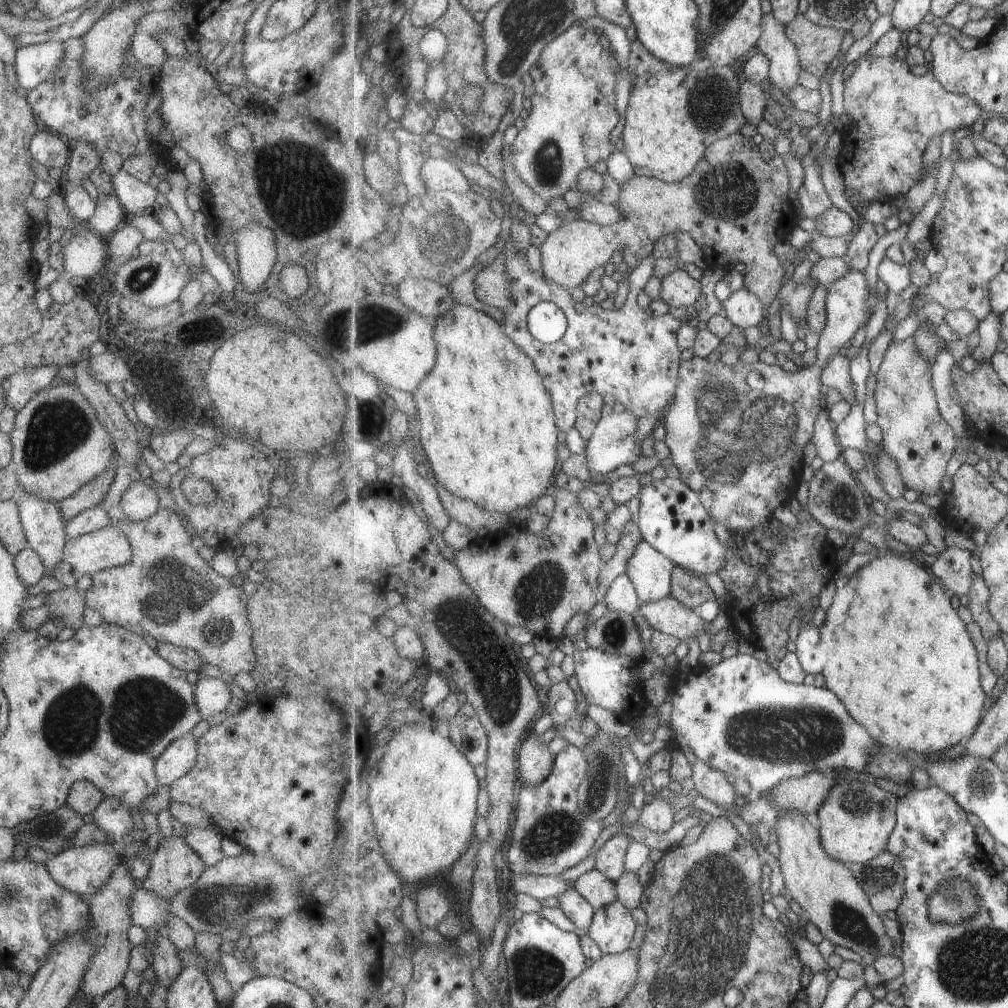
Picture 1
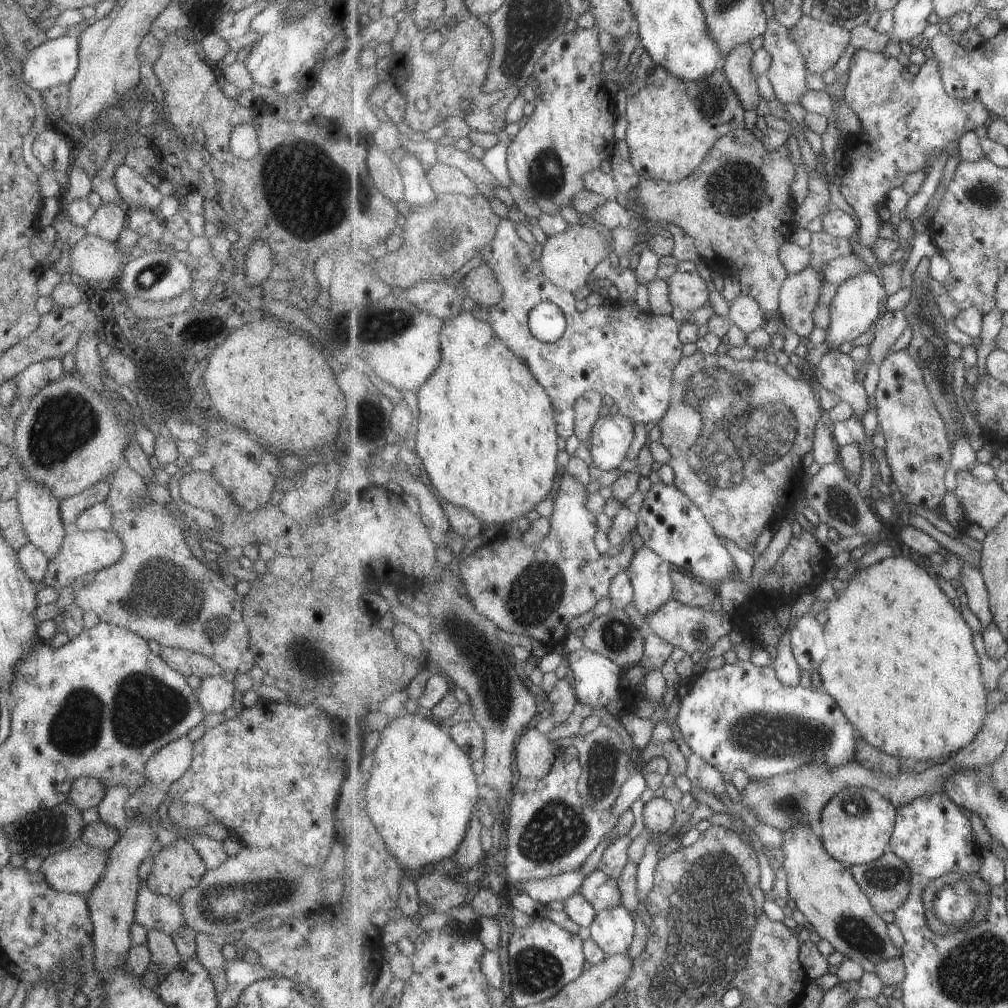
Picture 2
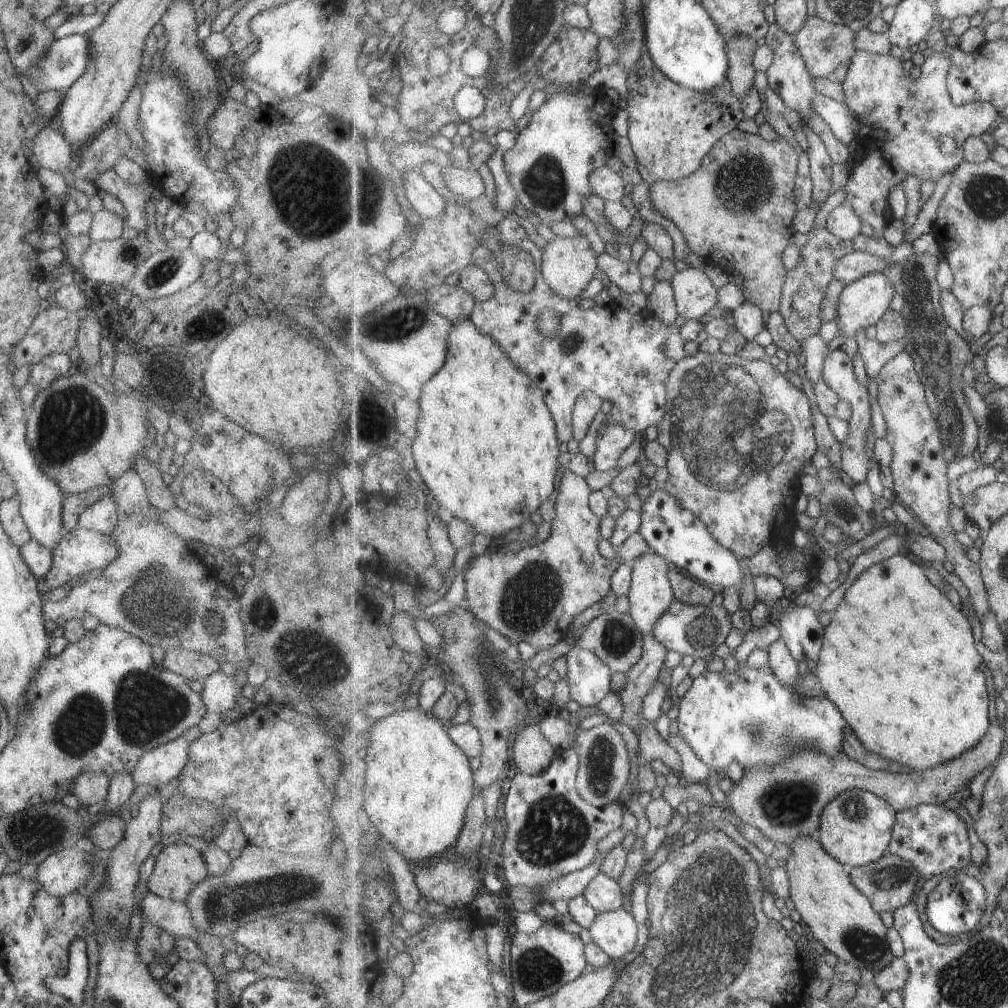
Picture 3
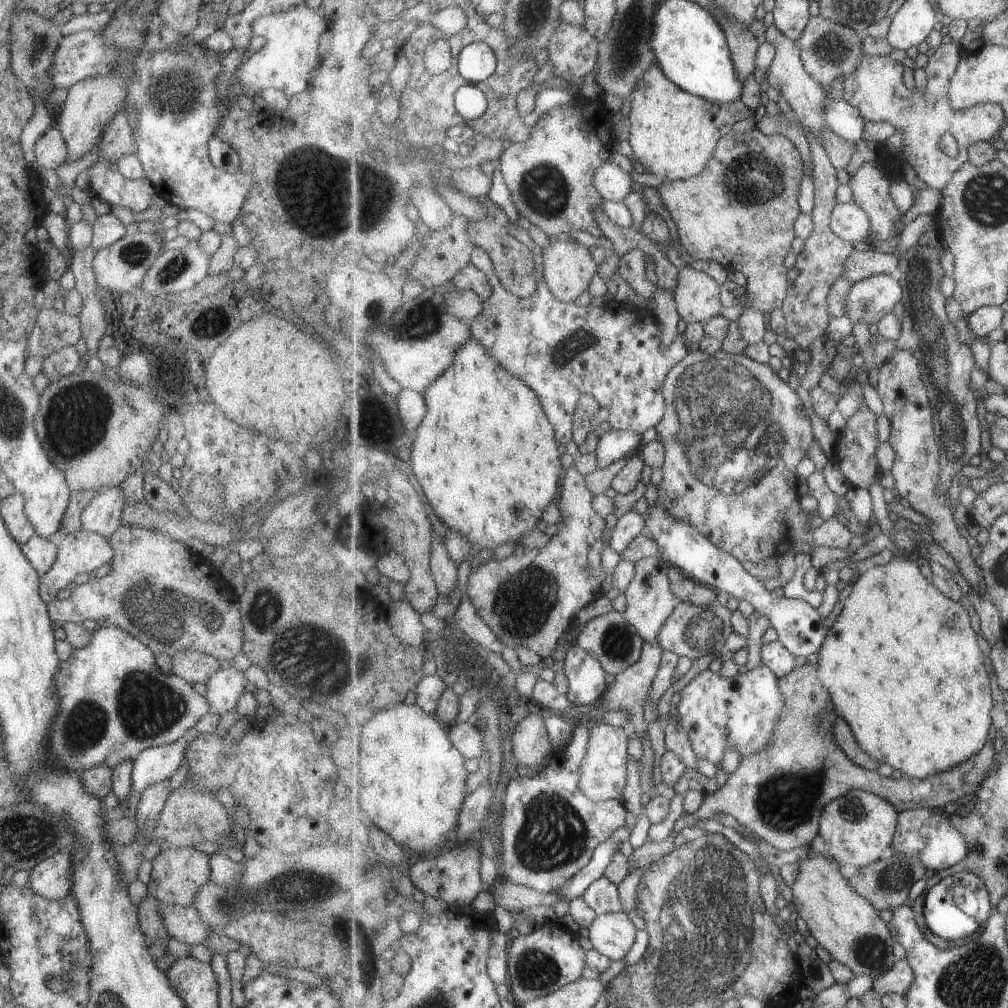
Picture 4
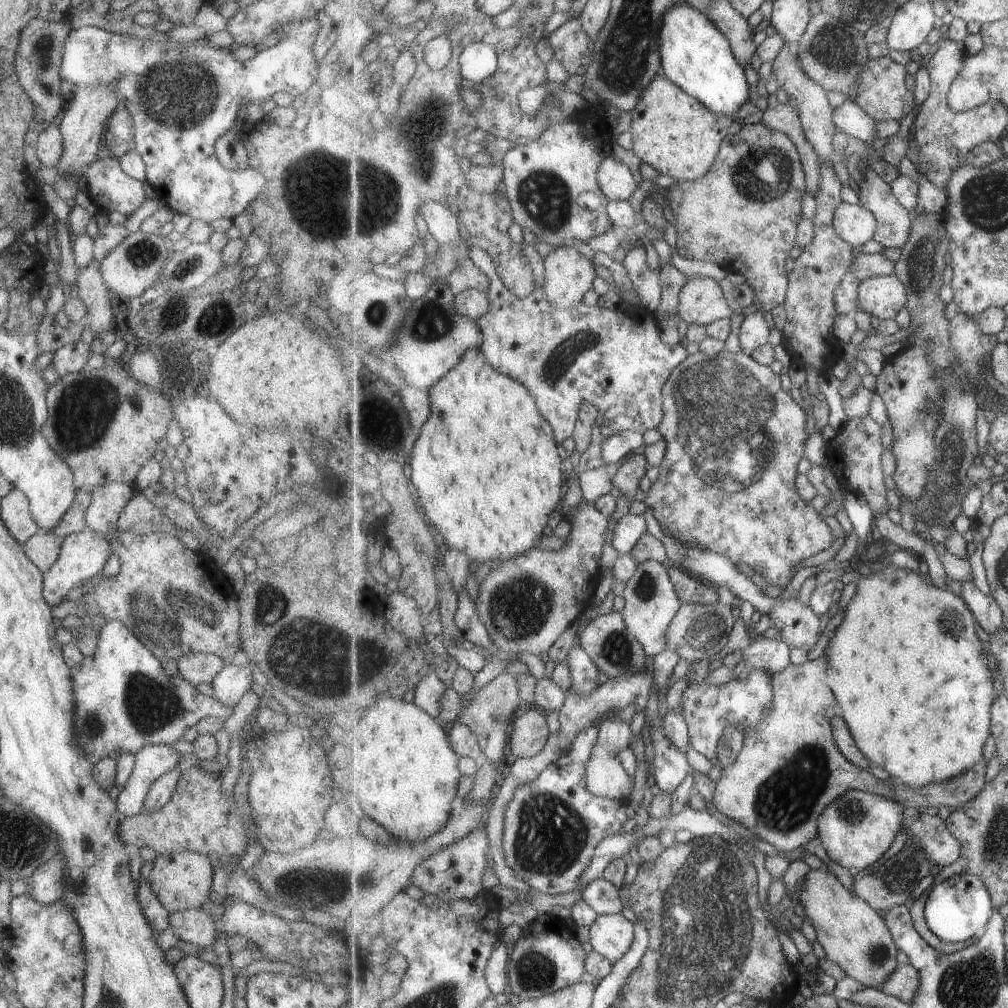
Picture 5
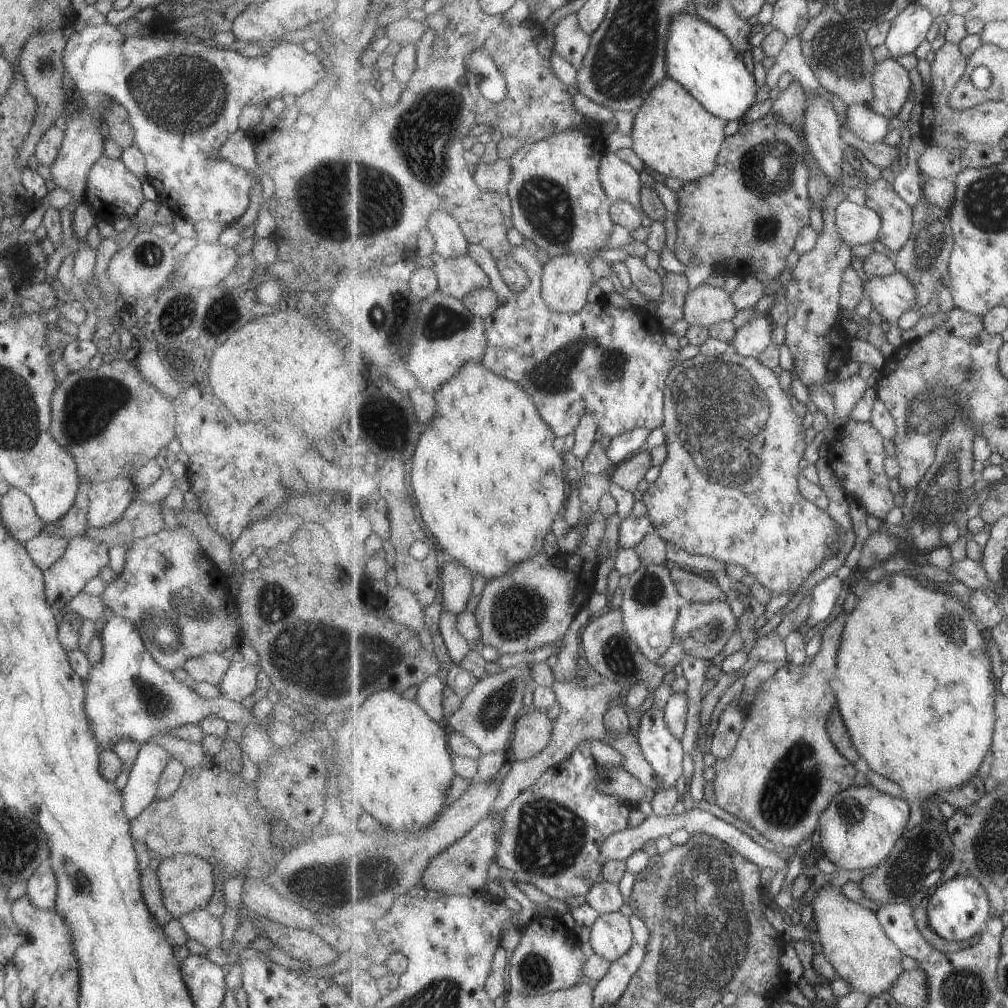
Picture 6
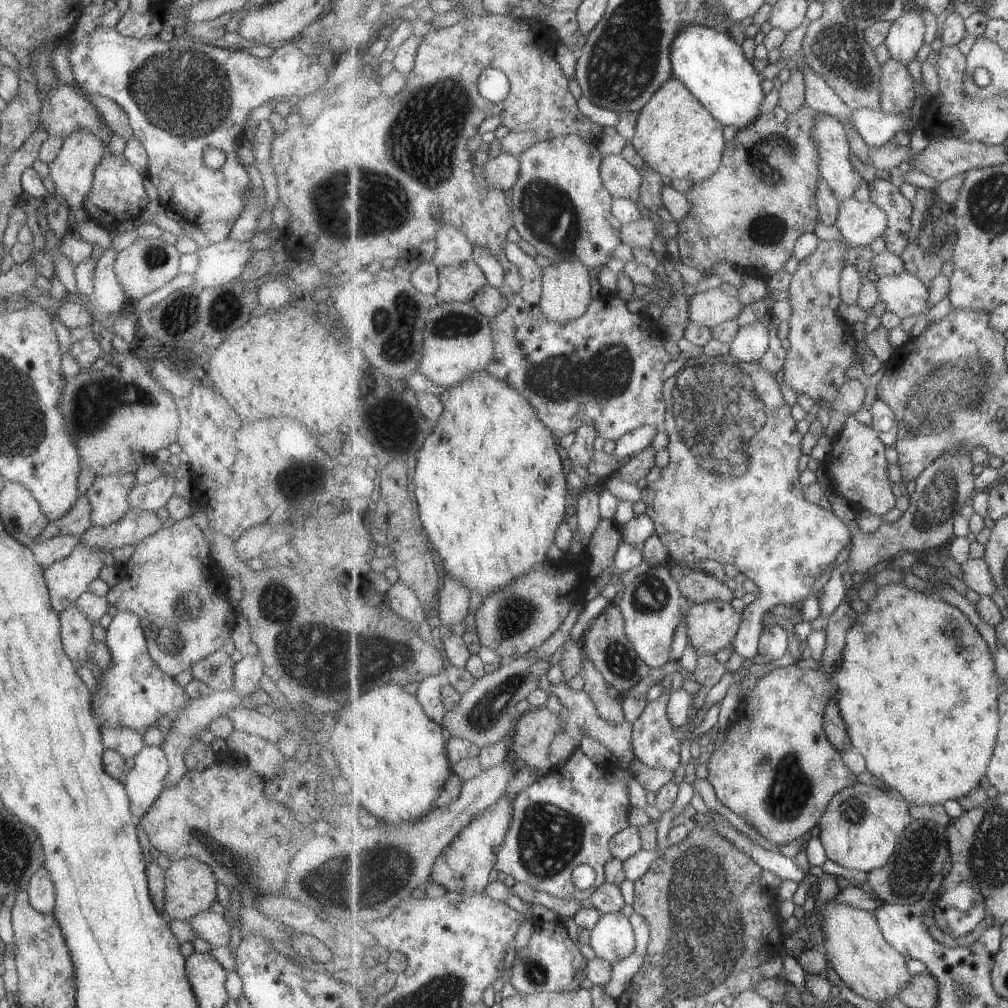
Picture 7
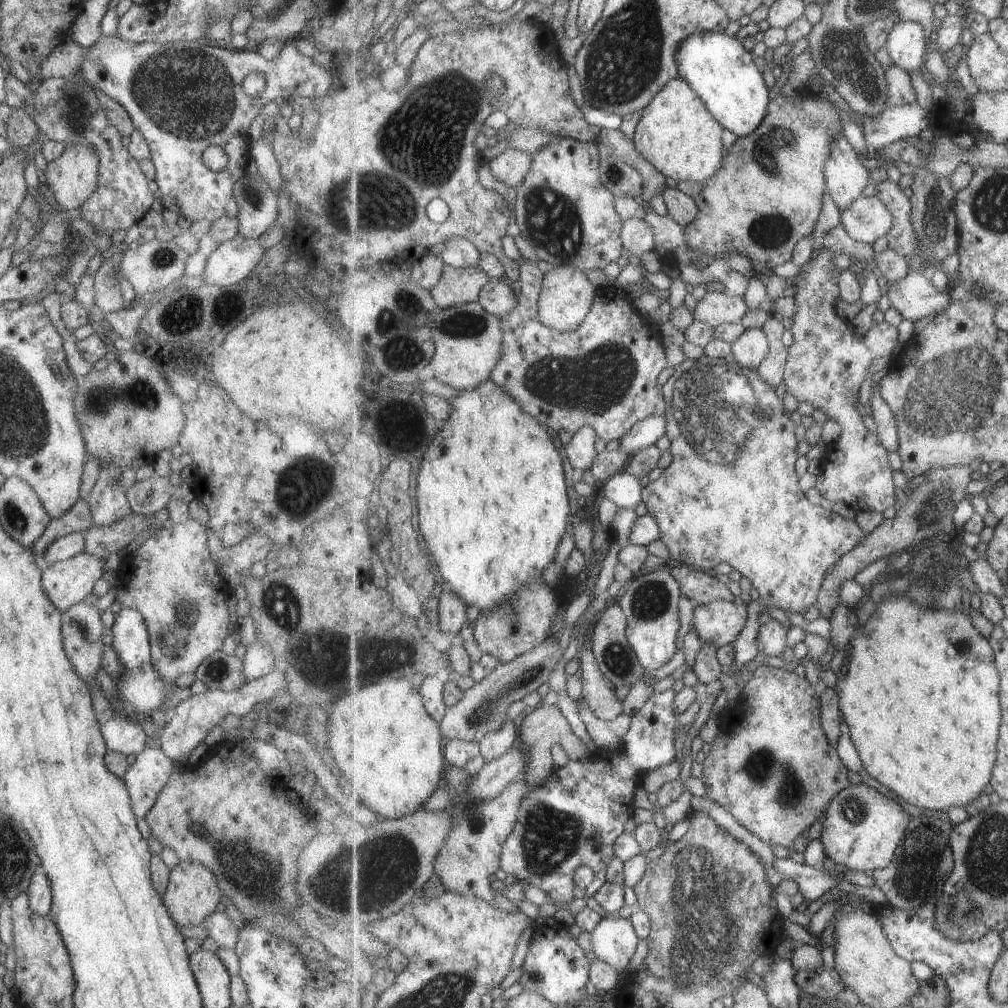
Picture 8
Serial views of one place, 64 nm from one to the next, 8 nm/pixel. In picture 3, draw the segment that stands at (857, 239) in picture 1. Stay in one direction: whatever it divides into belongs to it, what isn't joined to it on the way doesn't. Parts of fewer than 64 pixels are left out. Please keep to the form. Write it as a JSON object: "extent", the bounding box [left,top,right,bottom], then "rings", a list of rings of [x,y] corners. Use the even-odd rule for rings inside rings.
{"extent":[842,46,1003,238],"rings":[[[945,46],[924,61],[921,66],[921,74],[915,79],[909,78],[909,74],[905,74],[905,62],[890,54],[873,54],[869,51],[857,50],[851,58],[851,64],[848,65],[848,71],[842,83],[844,101],[855,112],[861,123],[879,126],[887,132],[885,138],[859,138],[861,158],[856,166],[849,170],[849,178],[842,188],[846,194],[847,203],[852,205],[863,220],[863,230],[861,230],[863,238],[884,238],[885,230],[889,228],[889,223],[893,219],[889,196],[894,186],[899,186],[905,178],[909,178],[909,175],[912,174],[922,180],[931,180],[931,182],[939,182],[941,178],[945,178],[945,174],[953,174],[964,160],[963,148],[967,138],[992,132],[997,125],[1003,122],[995,104],[975,101],[958,107],[953,102],[953,95],[949,92],[947,82],[953,60],[951,60],[951,56],[945,56],[944,49],[946,49]],[[945,135],[952,138],[958,146],[949,156],[945,154],[945,150],[941,150],[941,138],[945,138]]]}

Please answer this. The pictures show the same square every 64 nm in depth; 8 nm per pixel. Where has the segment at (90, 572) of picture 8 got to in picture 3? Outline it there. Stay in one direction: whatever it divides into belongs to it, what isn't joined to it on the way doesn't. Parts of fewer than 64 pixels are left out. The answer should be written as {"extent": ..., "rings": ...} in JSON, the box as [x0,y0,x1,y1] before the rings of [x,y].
{"extent":[36,526,118,594],"rings":[[[79,526],[63,533],[62,538],[52,549],[52,566],[49,571],[36,580],[37,591],[40,594],[58,587],[68,588],[72,578],[89,575],[91,571],[105,569],[116,557],[118,548],[114,546],[109,535],[103,535]]]}

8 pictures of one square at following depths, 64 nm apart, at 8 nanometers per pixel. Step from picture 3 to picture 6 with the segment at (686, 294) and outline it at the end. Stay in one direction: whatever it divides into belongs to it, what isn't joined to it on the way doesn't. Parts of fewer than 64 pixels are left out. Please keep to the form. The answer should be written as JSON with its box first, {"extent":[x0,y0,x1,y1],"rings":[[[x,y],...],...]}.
{"extent":[685,282,737,326],"rings":[[[702,282],[685,298],[685,320],[689,325],[715,326],[733,320],[737,306],[725,289]]]}

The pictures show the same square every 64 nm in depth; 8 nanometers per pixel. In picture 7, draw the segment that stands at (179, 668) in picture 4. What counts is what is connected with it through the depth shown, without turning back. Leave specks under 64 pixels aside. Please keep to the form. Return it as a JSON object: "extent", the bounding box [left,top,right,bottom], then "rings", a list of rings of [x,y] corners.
{"extent":[189,649,234,691],"rings":[[[221,649],[207,654],[205,658],[197,660],[189,672],[192,678],[204,682],[213,691],[231,689],[233,684],[234,662]]]}

